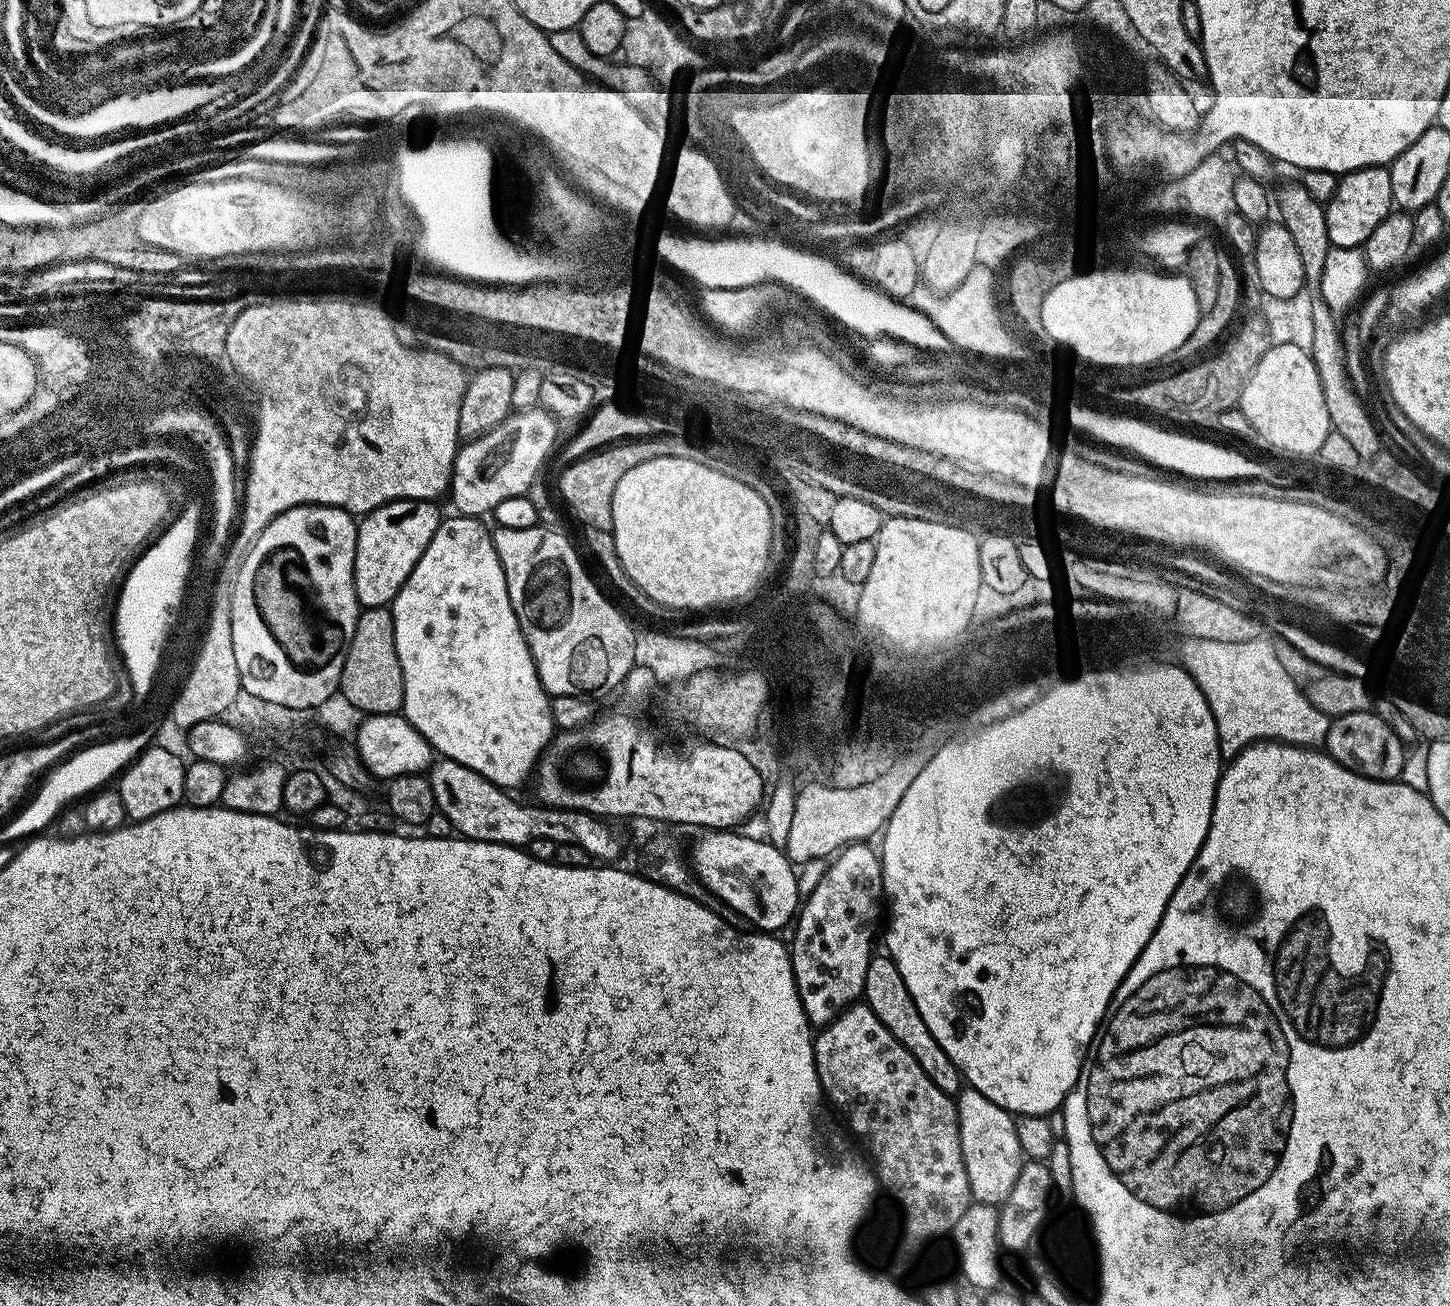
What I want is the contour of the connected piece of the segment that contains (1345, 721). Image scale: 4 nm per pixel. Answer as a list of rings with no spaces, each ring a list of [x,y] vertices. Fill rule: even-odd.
[[[1372,710],[1335,717],[1328,725],[1328,755],[1342,767],[1359,776],[1369,776],[1371,780],[1396,780],[1404,768],[1404,748],[1394,730],[1390,730],[1390,726],[1386,726],[1386,722]]]

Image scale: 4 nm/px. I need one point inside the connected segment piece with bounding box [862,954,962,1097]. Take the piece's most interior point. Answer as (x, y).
(885, 992)

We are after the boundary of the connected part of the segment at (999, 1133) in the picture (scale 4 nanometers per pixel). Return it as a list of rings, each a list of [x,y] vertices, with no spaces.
[[[968,1086],[955,1097],[958,1126],[960,1127],[960,1141],[962,1142],[962,1162],[966,1166],[966,1178],[970,1182],[973,1201],[980,1204],[1003,1205],[1010,1194],[1014,1182],[1020,1173],[1020,1165],[1025,1159],[1018,1146],[1018,1133],[1014,1131],[1013,1113],[1007,1112],[1002,1106],[990,1102],[981,1092]]]

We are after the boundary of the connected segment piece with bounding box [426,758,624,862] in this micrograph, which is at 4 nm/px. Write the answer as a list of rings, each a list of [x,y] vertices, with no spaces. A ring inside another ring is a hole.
[[[443,758],[433,759],[426,777],[433,790],[435,811],[441,812],[453,824],[455,831],[465,840],[481,840],[491,844],[505,844],[511,848],[524,848],[536,838],[548,838],[557,845],[570,843],[586,850],[593,861],[616,862],[624,852],[620,836],[607,819],[591,816],[573,808],[550,808],[533,802],[523,804],[515,800],[511,791],[499,788],[494,782],[482,778],[470,766]]]

